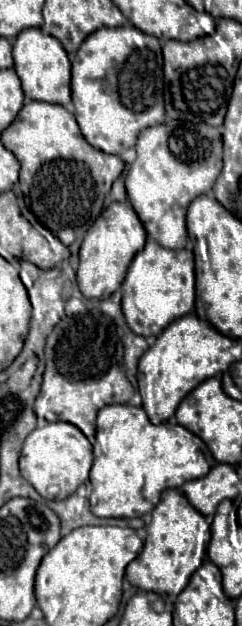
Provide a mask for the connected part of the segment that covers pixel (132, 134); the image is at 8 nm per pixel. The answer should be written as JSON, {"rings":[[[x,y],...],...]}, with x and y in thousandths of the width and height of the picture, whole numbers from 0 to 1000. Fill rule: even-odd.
{"rings":[[[413,45],[339,67],[298,96],[314,195],[355,227],[438,246],[545,236],[579,208],[678,195],[669,141],[661,67],[562,45]]]}

